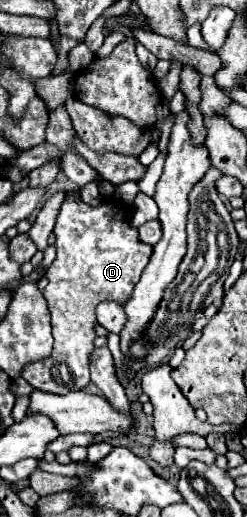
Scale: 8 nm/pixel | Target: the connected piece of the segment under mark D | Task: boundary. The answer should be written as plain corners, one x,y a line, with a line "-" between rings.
102,199
102,205
92,207
84,201
64,201
56,217
56,259
46,277
48,287
44,297
52,315
54,349
46,359
30,361
22,369
22,377
34,387
52,393
80,391
90,383
90,355
96,349
96,305
102,301
126,303
138,283
152,245
140,241
138,229
132,227
128,213
114,199

